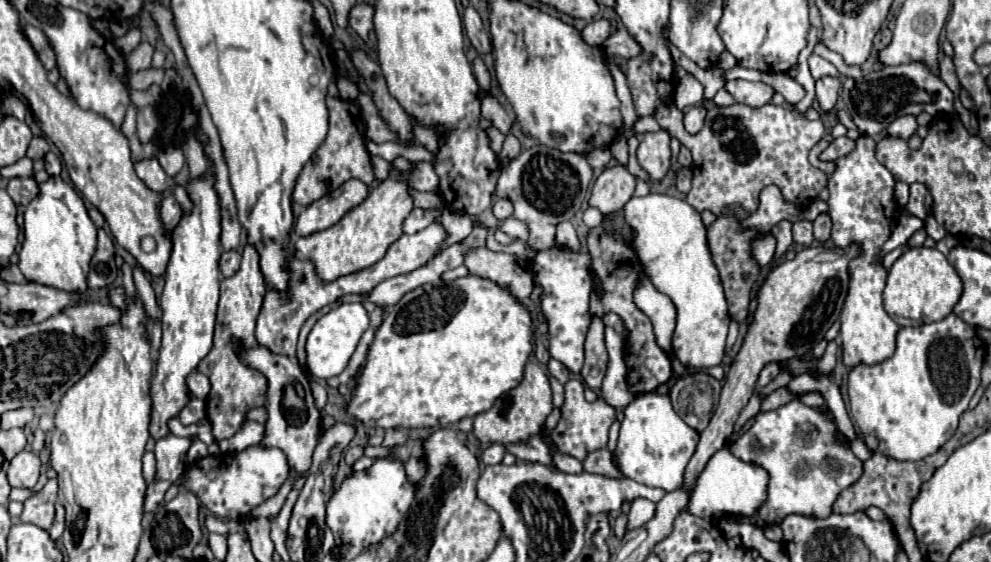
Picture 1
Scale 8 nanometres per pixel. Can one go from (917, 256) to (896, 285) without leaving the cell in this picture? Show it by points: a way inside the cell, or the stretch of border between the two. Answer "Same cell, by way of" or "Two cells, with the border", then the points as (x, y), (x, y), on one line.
Same cell, by way of (914, 277)

